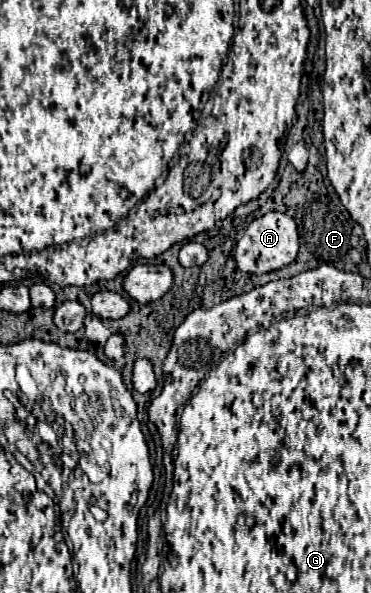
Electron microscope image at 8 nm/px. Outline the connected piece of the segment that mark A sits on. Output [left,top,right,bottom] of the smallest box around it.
[234,212,298,274]

